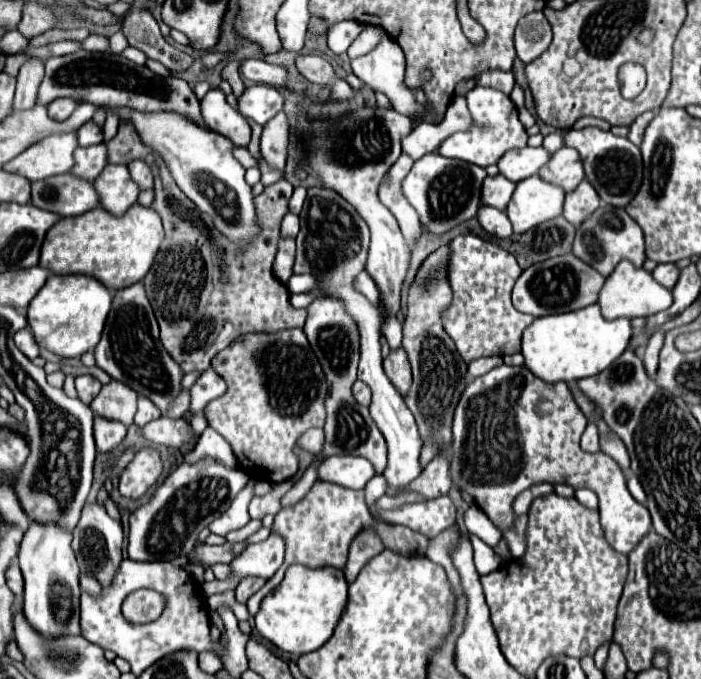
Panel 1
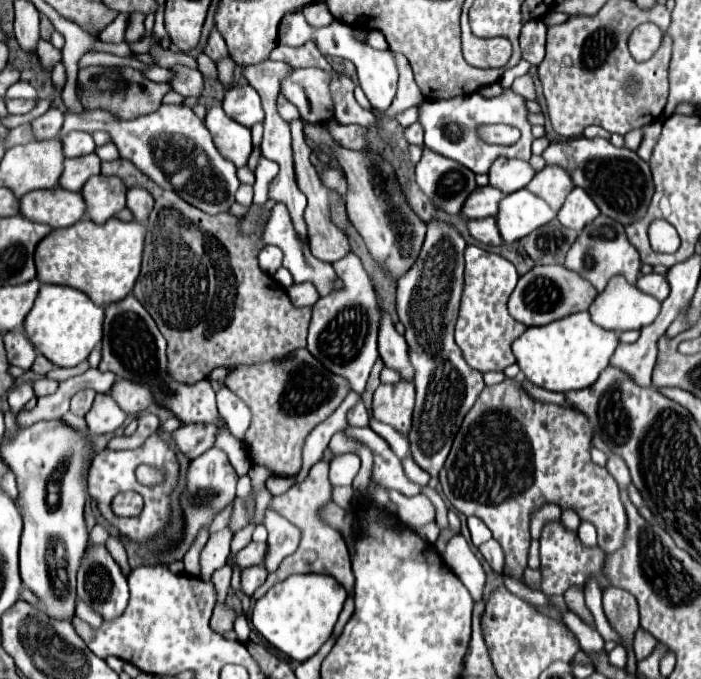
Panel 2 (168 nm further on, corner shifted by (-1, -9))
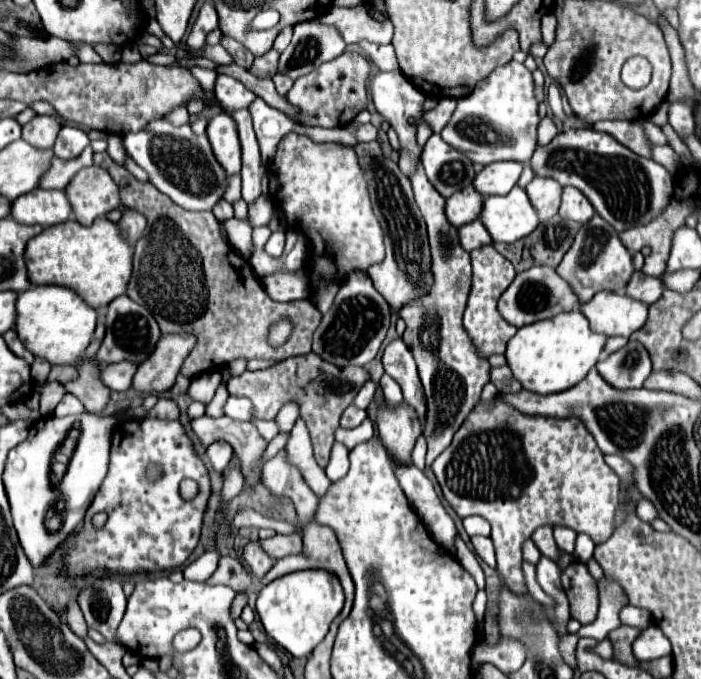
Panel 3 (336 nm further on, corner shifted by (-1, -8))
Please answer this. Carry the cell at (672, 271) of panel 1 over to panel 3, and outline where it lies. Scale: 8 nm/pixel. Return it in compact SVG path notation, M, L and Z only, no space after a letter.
M635 272L627 284L627 290L625 294L631 296L631 298L639 298L647 304L653 304L655 300L661 298L665 290L665 284L661 282L661 278L655 278L655 276L647 276L643 272Z

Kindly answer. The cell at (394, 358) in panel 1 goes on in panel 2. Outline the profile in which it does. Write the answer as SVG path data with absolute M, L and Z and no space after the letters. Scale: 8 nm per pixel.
M399 381L397 385L379 385L373 393L373 419L391 425L401 435L409 435L415 407L413 383Z

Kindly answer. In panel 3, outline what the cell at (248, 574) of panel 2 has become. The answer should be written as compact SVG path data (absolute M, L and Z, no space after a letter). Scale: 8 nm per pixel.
M249 542L249 544L245 546L245 550L243 550L243 562L245 562L245 566L249 568L249 572L251 572L253 576L257 576L257 578L263 578L263 574L275 564L273 558L269 558L269 556L259 548L257 542Z

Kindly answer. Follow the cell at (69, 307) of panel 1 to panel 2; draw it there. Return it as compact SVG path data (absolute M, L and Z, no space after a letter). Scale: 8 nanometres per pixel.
M41 285L23 327L37 353L45 355L57 367L75 367L85 361L101 341L103 317L105 309L95 305L83 291L63 285Z

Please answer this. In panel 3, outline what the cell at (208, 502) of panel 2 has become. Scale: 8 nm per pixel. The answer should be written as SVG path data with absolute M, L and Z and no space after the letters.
M213 442L213 444L207 448L209 464L211 464L213 470L219 472L219 474L223 474L225 468L229 466L231 454L233 454L233 448L231 448L227 442Z

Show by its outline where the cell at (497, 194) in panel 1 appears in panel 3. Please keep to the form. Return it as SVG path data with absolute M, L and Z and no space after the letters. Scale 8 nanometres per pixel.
M467 186L465 190L453 194L453 198L445 204L445 214L453 226L463 226L467 222L473 222L481 216L483 210L483 196L473 188Z

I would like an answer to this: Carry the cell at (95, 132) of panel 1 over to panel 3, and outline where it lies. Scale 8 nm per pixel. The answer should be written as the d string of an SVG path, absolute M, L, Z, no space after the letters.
M63 126L53 146L53 152L57 158L69 160L69 158L77 158L85 150L85 146L89 146L89 138L85 130L77 126Z

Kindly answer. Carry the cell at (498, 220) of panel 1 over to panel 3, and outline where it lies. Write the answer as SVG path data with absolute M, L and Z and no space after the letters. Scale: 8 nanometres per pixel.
M473 220L473 222L465 224L465 226L461 226L459 228L459 238L461 238L461 246L467 252L471 252L471 250L475 250L479 246L487 246L487 244L493 242L481 220Z

